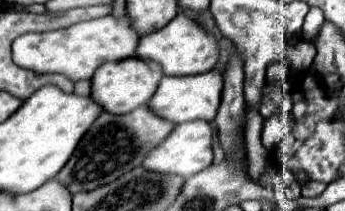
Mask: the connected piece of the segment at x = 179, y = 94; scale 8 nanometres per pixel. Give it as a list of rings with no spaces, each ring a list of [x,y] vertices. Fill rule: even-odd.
[[[209,71],[205,75],[189,75],[189,79],[169,79],[167,75],[161,79],[155,95],[149,99],[147,107],[161,119],[179,125],[195,119],[213,121],[221,101],[221,73]]]

